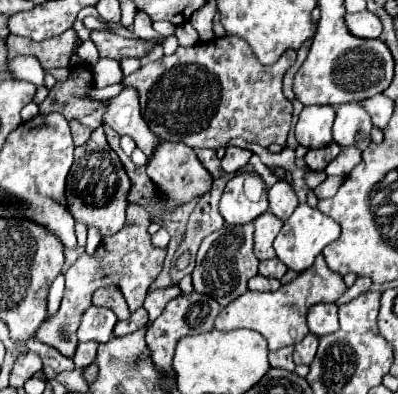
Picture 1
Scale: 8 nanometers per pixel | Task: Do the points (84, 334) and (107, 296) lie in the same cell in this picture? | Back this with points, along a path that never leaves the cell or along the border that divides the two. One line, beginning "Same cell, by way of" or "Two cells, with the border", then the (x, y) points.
Two cells, with the border (91, 306), (111, 309), (111, 312), (117, 313), (118, 319)

